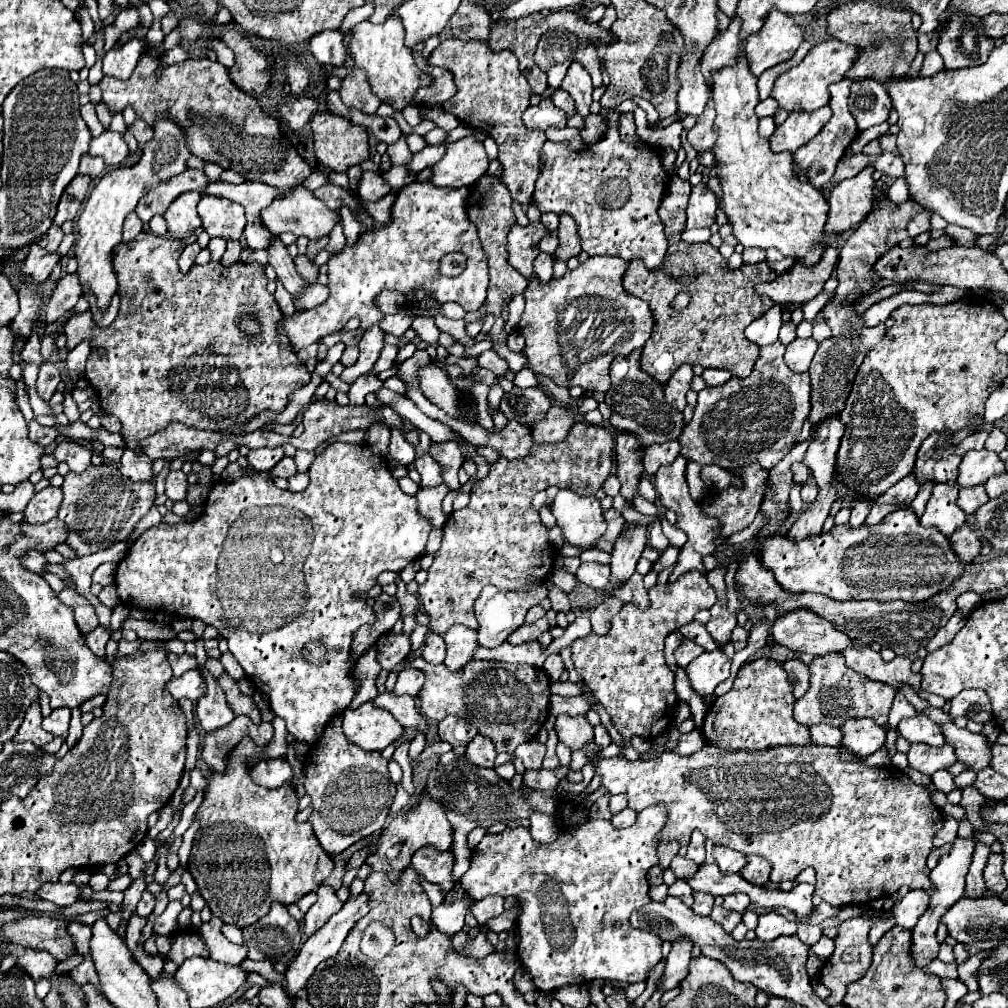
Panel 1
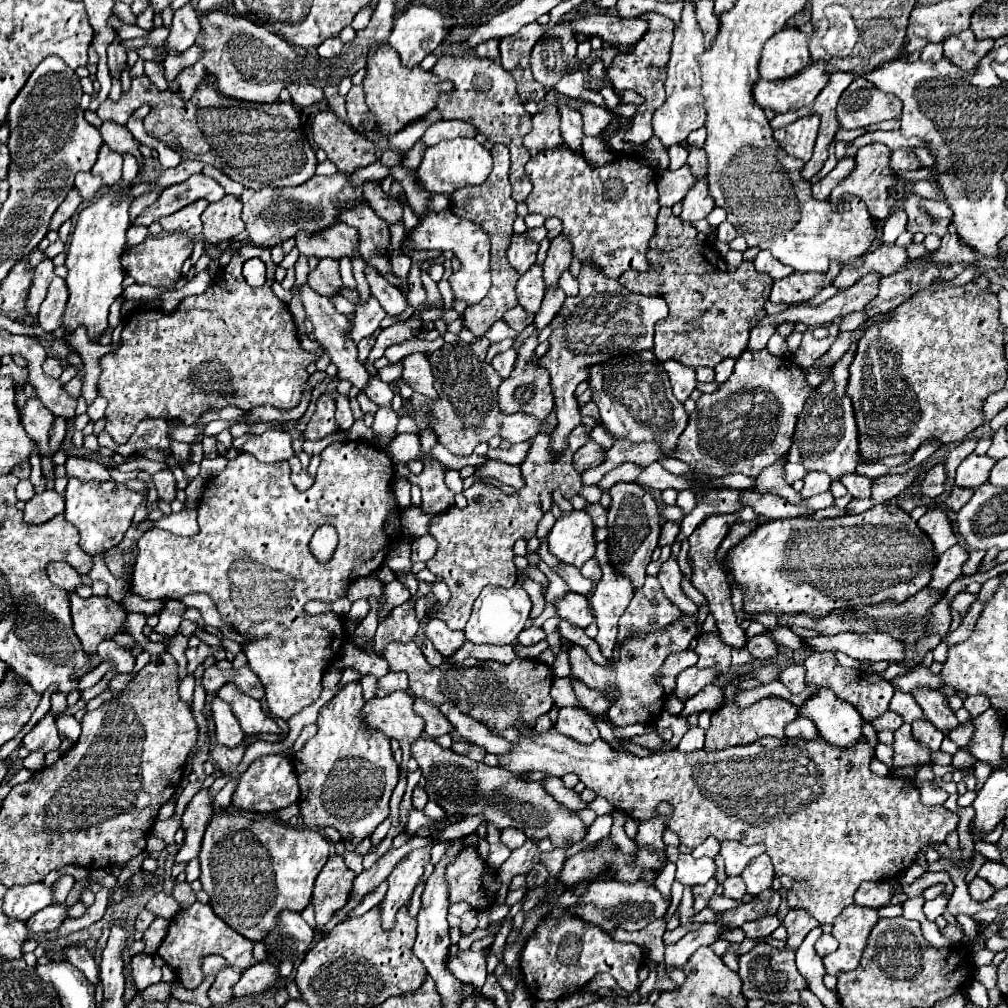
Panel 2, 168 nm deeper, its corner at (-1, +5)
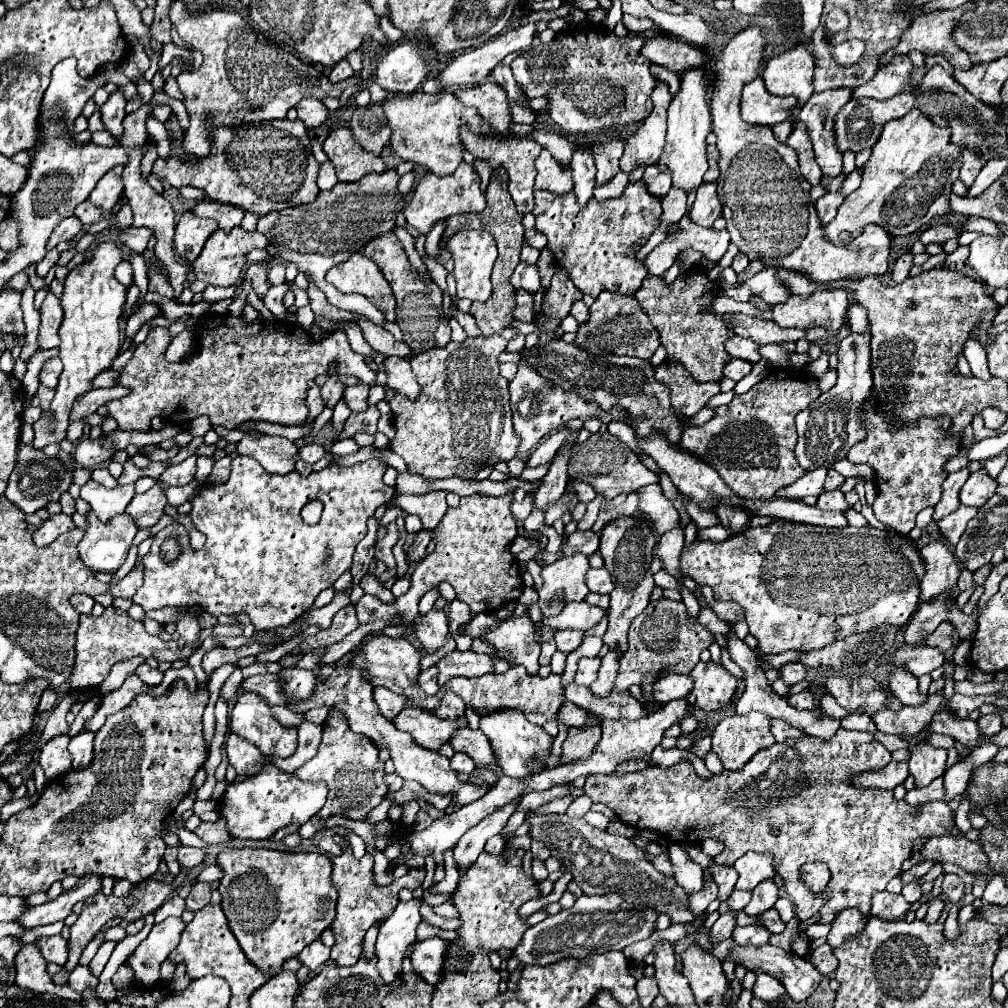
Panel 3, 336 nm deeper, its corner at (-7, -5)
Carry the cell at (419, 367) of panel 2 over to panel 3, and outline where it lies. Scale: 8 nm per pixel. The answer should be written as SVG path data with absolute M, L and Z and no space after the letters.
M390 356L386 358L386 374L388 374L388 384L390 388L394 388L396 392L408 396L410 400L418 400L422 390L420 390L420 384L416 382L416 376L412 374L412 368L410 368L410 362L404 360L404 358L398 358L398 356Z

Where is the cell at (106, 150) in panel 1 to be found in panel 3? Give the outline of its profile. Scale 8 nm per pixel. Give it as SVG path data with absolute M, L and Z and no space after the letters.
M112 168L108 170L100 182L96 184L96 188L90 194L90 202L100 206L102 210L112 210L124 194L124 184L122 184L122 168Z

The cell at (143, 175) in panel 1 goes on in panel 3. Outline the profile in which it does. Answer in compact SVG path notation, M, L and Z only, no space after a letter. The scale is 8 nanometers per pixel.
M100 242L90 250L90 256L78 264L74 270L70 270L70 274L66 276L64 282L64 294L62 294L62 308L64 308L64 320L60 326L60 360L64 364L64 370L60 374L58 386L56 386L56 396L50 404L48 412L42 412L40 420L34 424L34 448L44 448L50 442L62 442L66 438L66 428L68 428L68 414L72 408L74 398L82 396L86 390L90 390L90 382L96 374L104 372L106 368L110 368L112 360L118 356L120 352L120 328L118 328L118 320L122 316L122 306L126 302L126 286L120 284L114 278L114 268L122 262L122 248L118 242Z

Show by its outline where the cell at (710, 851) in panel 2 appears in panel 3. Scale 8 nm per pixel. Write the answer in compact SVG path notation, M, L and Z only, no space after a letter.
M710 864L706 866L714 878L714 882L718 884L720 892L718 892L718 900L726 900L730 896L730 892L734 890L736 884L736 870L732 866L720 866L720 864Z

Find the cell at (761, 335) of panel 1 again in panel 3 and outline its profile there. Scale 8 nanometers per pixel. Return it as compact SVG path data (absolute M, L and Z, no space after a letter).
M734 336L734 338L730 338L730 340L726 342L726 346L728 346L728 354L732 354L734 358L742 358L742 360L748 360L748 362L752 362L752 364L756 364L756 362L762 360L762 356L760 356L760 352L758 352L760 344L752 342L750 338Z

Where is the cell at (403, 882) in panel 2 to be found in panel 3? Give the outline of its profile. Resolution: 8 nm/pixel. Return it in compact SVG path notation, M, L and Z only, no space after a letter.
M414 898L410 902L398 902L396 910L382 922L376 940L378 972L384 982L392 982L402 970L404 950L416 940L416 928L422 922L420 906L424 898Z

